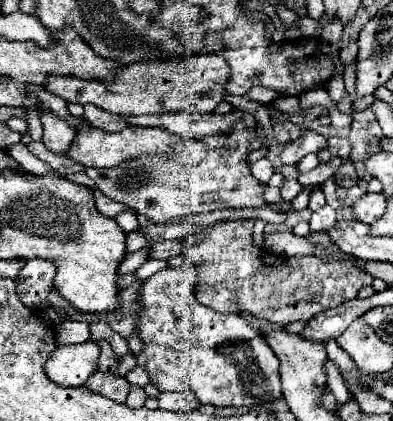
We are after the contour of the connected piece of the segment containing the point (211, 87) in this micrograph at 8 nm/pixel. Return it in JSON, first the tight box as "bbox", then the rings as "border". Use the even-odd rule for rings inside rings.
{"bbox":[44,55,228,115],"border":[[[194,55],[172,61],[142,61],[124,65],[116,71],[114,79],[82,79],[66,75],[46,77],[44,87],[62,97],[68,103],[94,103],[110,113],[118,115],[162,115],[178,113],[184,109],[192,111],[214,111],[224,97],[224,83],[228,79],[228,63],[220,55]]]}

